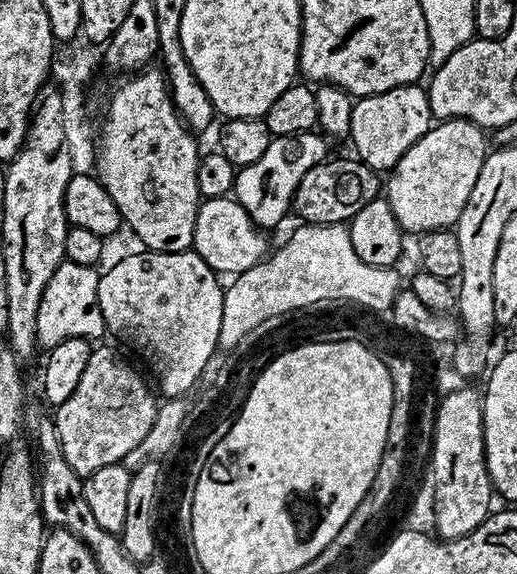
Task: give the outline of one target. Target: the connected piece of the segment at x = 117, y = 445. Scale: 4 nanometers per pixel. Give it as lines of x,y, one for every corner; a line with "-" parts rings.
95,347
88,358
88,366
84,366
84,375
80,377
76,390
72,390
68,402
57,405
55,412
58,413
52,417
64,462
68,462
68,466
72,466
72,470
83,478
96,474
100,466
123,463
128,453
136,450
136,446
140,446
140,442
144,442
152,430
160,407
159,397
155,396
146,389
145,378
124,357
117,356
110,348

